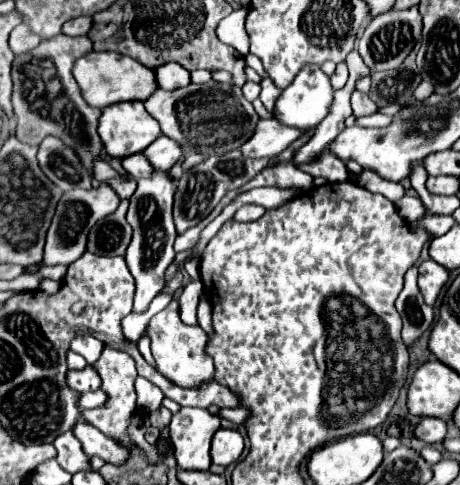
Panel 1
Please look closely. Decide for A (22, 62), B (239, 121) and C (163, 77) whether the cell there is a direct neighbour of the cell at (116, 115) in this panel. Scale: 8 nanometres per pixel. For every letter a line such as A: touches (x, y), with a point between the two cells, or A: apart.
A: touches (97, 130)
B: touches (153, 117)
C: apart

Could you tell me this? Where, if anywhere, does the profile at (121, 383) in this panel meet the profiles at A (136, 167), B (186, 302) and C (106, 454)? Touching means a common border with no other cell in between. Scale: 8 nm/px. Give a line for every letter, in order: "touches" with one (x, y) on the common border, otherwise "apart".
A: apart
B: apart
C: touches (106, 435)

